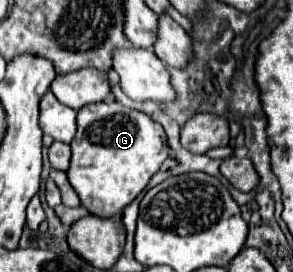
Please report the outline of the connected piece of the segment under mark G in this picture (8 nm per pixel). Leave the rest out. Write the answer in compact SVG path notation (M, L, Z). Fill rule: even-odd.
M97 102L81 108L77 112L77 134L71 140L71 166L67 170L67 178L75 192L81 198L81 204L91 214L101 218L121 218L121 210L137 198L139 192L145 190L151 176L159 172L163 160L169 156L167 136L161 124L153 122L147 114L127 108L117 102Z

